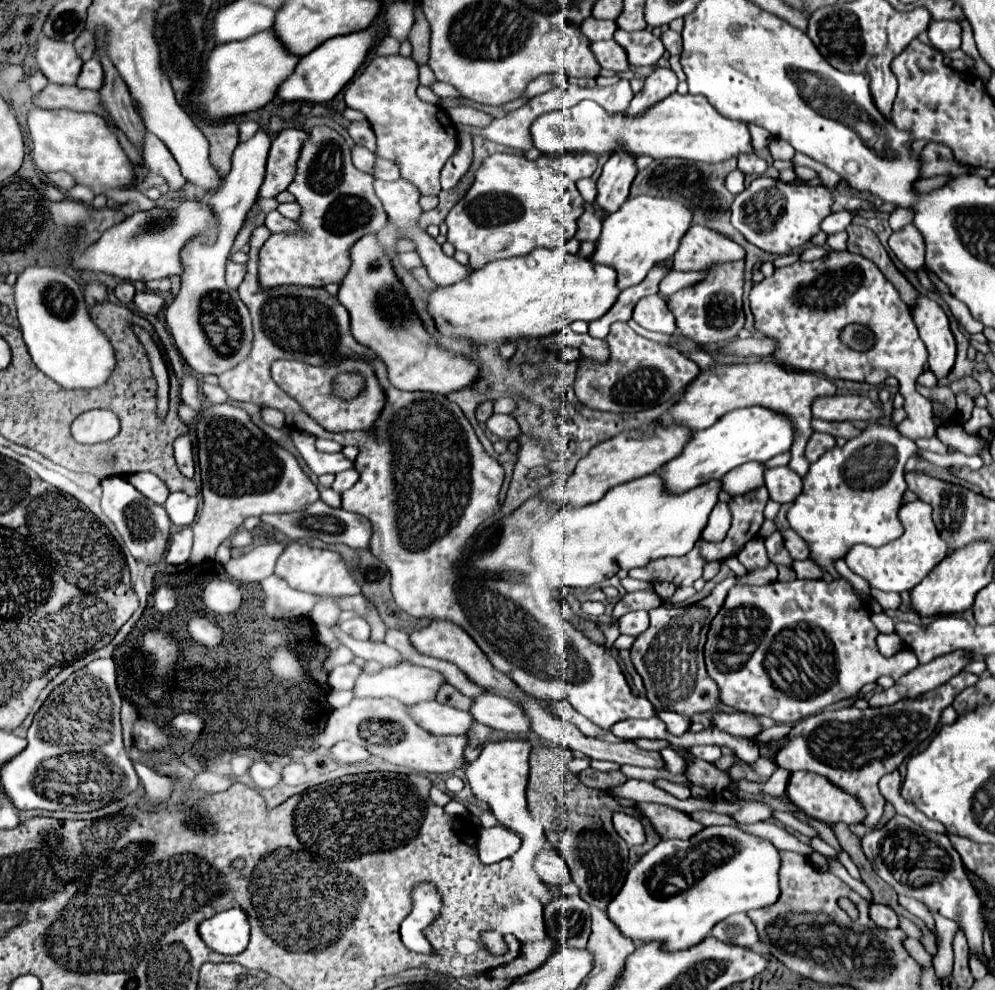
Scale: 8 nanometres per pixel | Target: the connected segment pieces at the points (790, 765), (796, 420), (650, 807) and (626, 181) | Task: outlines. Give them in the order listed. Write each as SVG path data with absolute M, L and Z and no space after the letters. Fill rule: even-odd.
M959 672L943 686L917 698L905 698L893 706L867 710L847 706L839 710L823 710L821 714L809 716L793 726L789 744L775 754L775 762L789 772L809 768L807 772L825 776L831 784L861 800L861 806L865 808L863 824L873 828L877 826L885 806L885 798L877 788L879 778L897 770L899 764L919 748L919 744L931 738L939 726L941 712L953 704L959 692L977 684L977 680L977 674Z
M697 352L689 356L695 362L701 362L701 374L685 388L685 396L681 396L665 414L661 414L655 422L645 424L639 432L649 432L659 426L685 426L691 432L709 428L715 420L719 420L725 412L735 408L747 406L763 406L777 414L789 416L794 426L794 442L790 449L791 462L789 466L799 474L805 476L809 470L809 462L803 456L803 450L813 429L811 428L811 402L817 396L833 396L835 384L829 378L821 378L817 374L789 374L775 362L753 362L753 364L719 364L709 354ZM767 402L767 406L765 406Z
M639 802L635 808L641 812L643 818L647 818L655 832L661 836L661 840L669 838L679 838L679 840L689 840L697 832L701 832L705 826L695 822L689 814L663 806L663 804L653 804L653 802Z
M617 152L617 156L611 156L605 162L603 172L597 180L597 198L595 198L595 204L605 212L605 216L621 208L621 204L629 196L629 186L635 176L637 176L635 160L631 156L625 156L625 152Z

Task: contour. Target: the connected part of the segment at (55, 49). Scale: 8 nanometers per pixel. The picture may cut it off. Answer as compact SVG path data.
M41 36L37 40L33 56L37 60L39 70L53 84L75 84L83 66L83 60L79 58L73 44L47 36Z

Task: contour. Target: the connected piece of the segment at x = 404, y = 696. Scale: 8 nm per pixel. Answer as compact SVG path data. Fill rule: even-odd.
M409 662L383 668L381 672L367 674L361 672L355 680L353 694L357 698L397 698L403 704L417 704L423 700L433 700L443 676L429 668L421 668Z

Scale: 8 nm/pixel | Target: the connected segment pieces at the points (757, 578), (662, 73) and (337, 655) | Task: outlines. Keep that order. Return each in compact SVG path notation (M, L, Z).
M769 564L763 570L755 570L753 574L739 578L739 584L771 584L777 580L777 566Z
M655 66L651 76L645 78L643 90L639 94L635 94L635 98L631 100L627 112L631 112L635 116L637 112L643 112L645 108L653 106L653 102L663 100L665 96L669 96L673 90L677 90L677 76L675 76L675 72L671 68Z
M339 644L339 648L331 652L325 666L337 666L337 664L347 664L347 662L353 662L353 652L345 644Z

